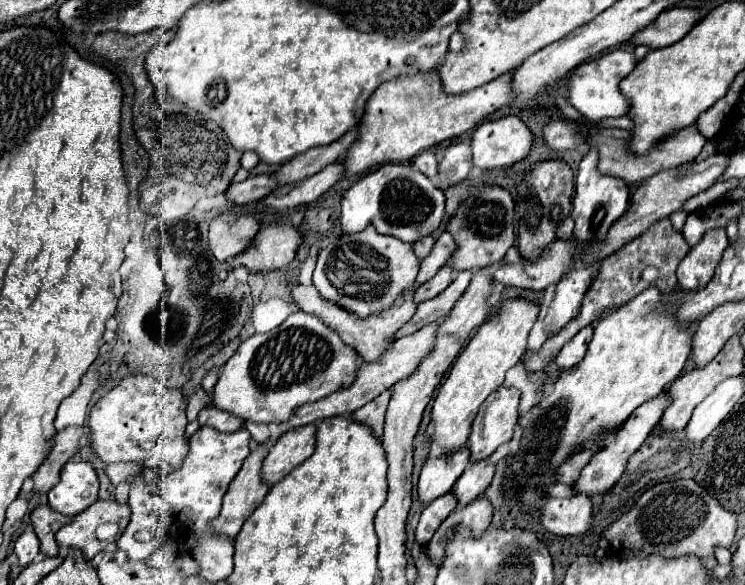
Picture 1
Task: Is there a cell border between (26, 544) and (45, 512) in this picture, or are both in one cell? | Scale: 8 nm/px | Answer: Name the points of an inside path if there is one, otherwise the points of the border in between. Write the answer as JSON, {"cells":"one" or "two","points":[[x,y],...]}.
{"cells":"two","points":[[30,525],[33,527],[34,532],[36,533],[38,540],[40,541],[40,552],[42,557]]}

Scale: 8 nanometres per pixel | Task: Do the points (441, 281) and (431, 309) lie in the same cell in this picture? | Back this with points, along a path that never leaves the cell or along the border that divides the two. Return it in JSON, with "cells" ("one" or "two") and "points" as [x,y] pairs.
{"cells":"two","points":[[417,304],[431,300],[444,292],[452,283],[454,272]]}

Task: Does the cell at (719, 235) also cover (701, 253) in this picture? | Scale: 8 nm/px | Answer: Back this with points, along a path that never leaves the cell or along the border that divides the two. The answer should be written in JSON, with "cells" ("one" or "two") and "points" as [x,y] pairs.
{"cells":"one","points":[[708,242]]}

